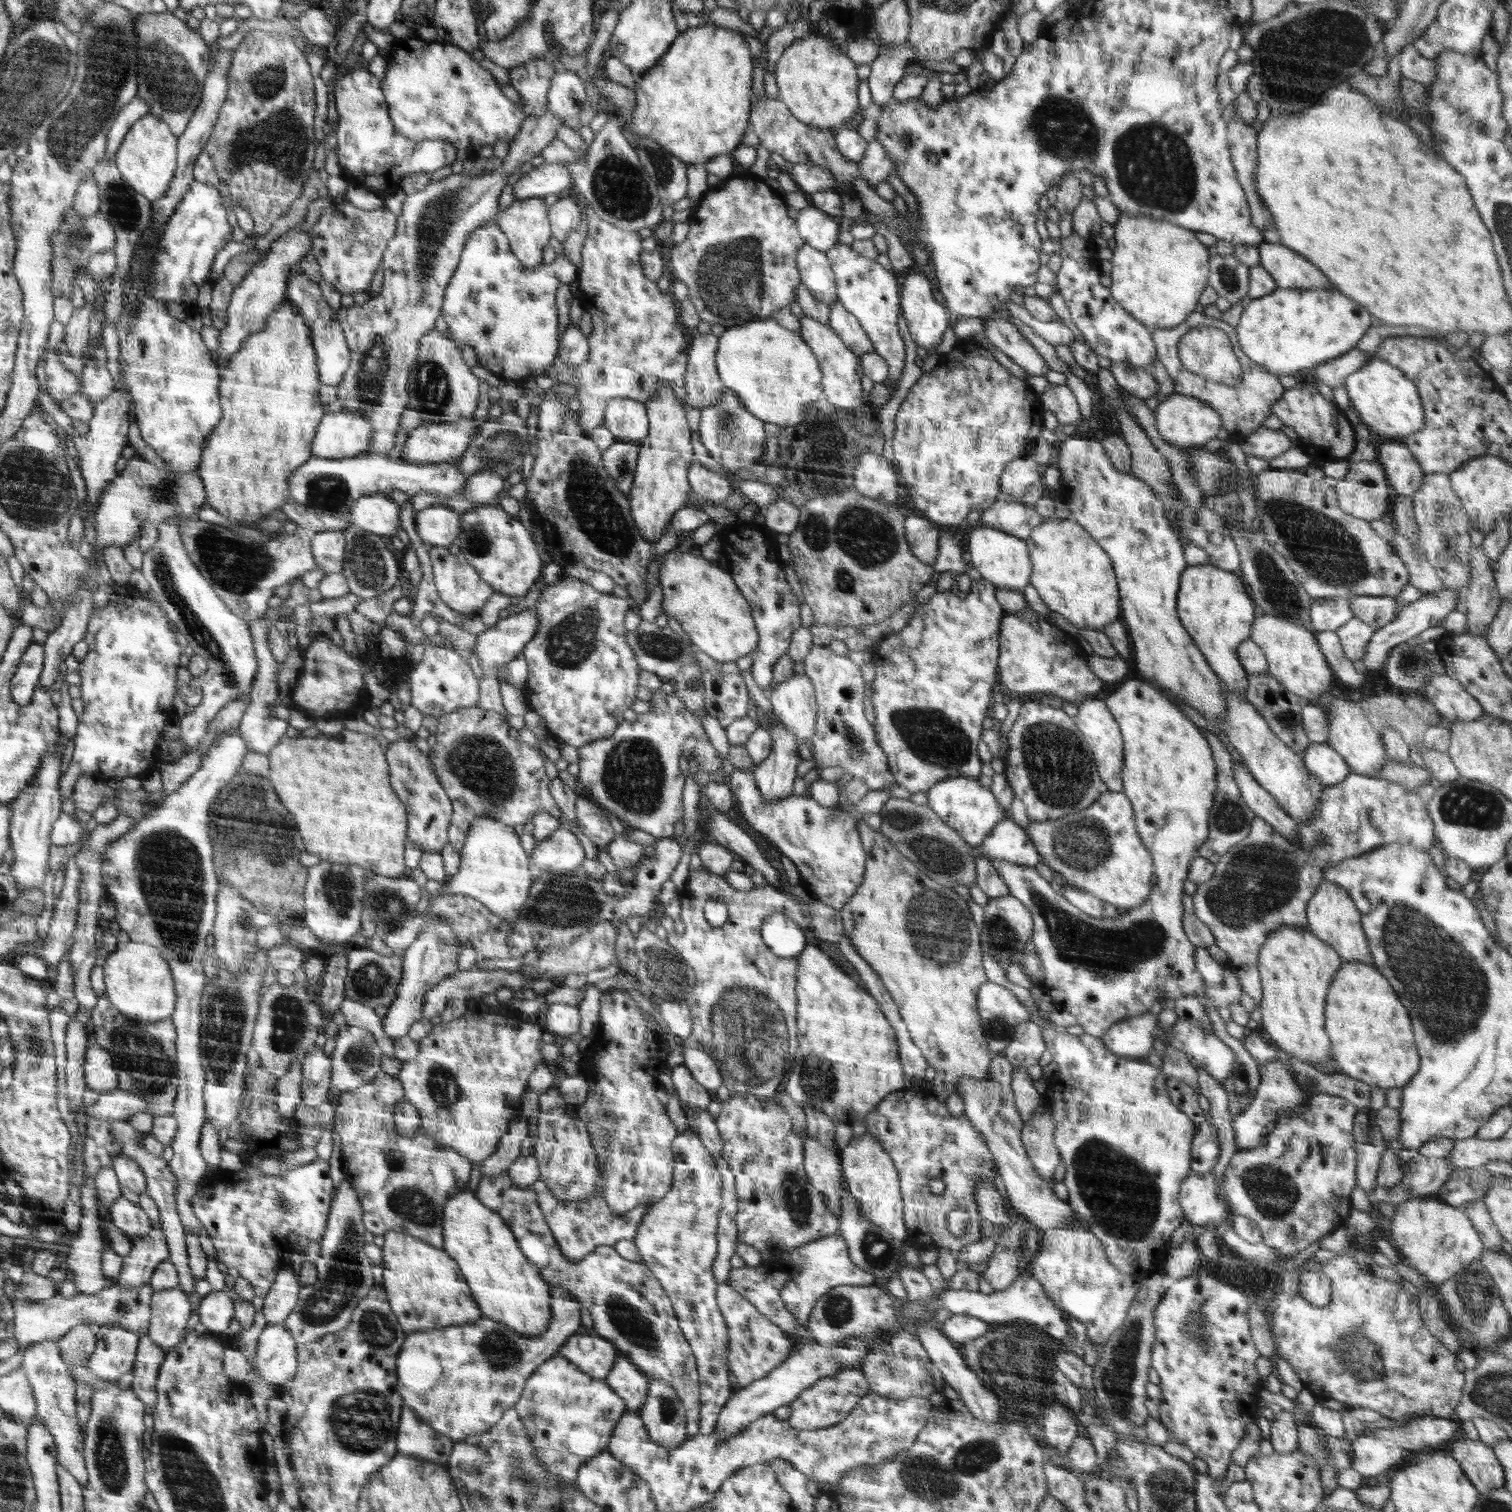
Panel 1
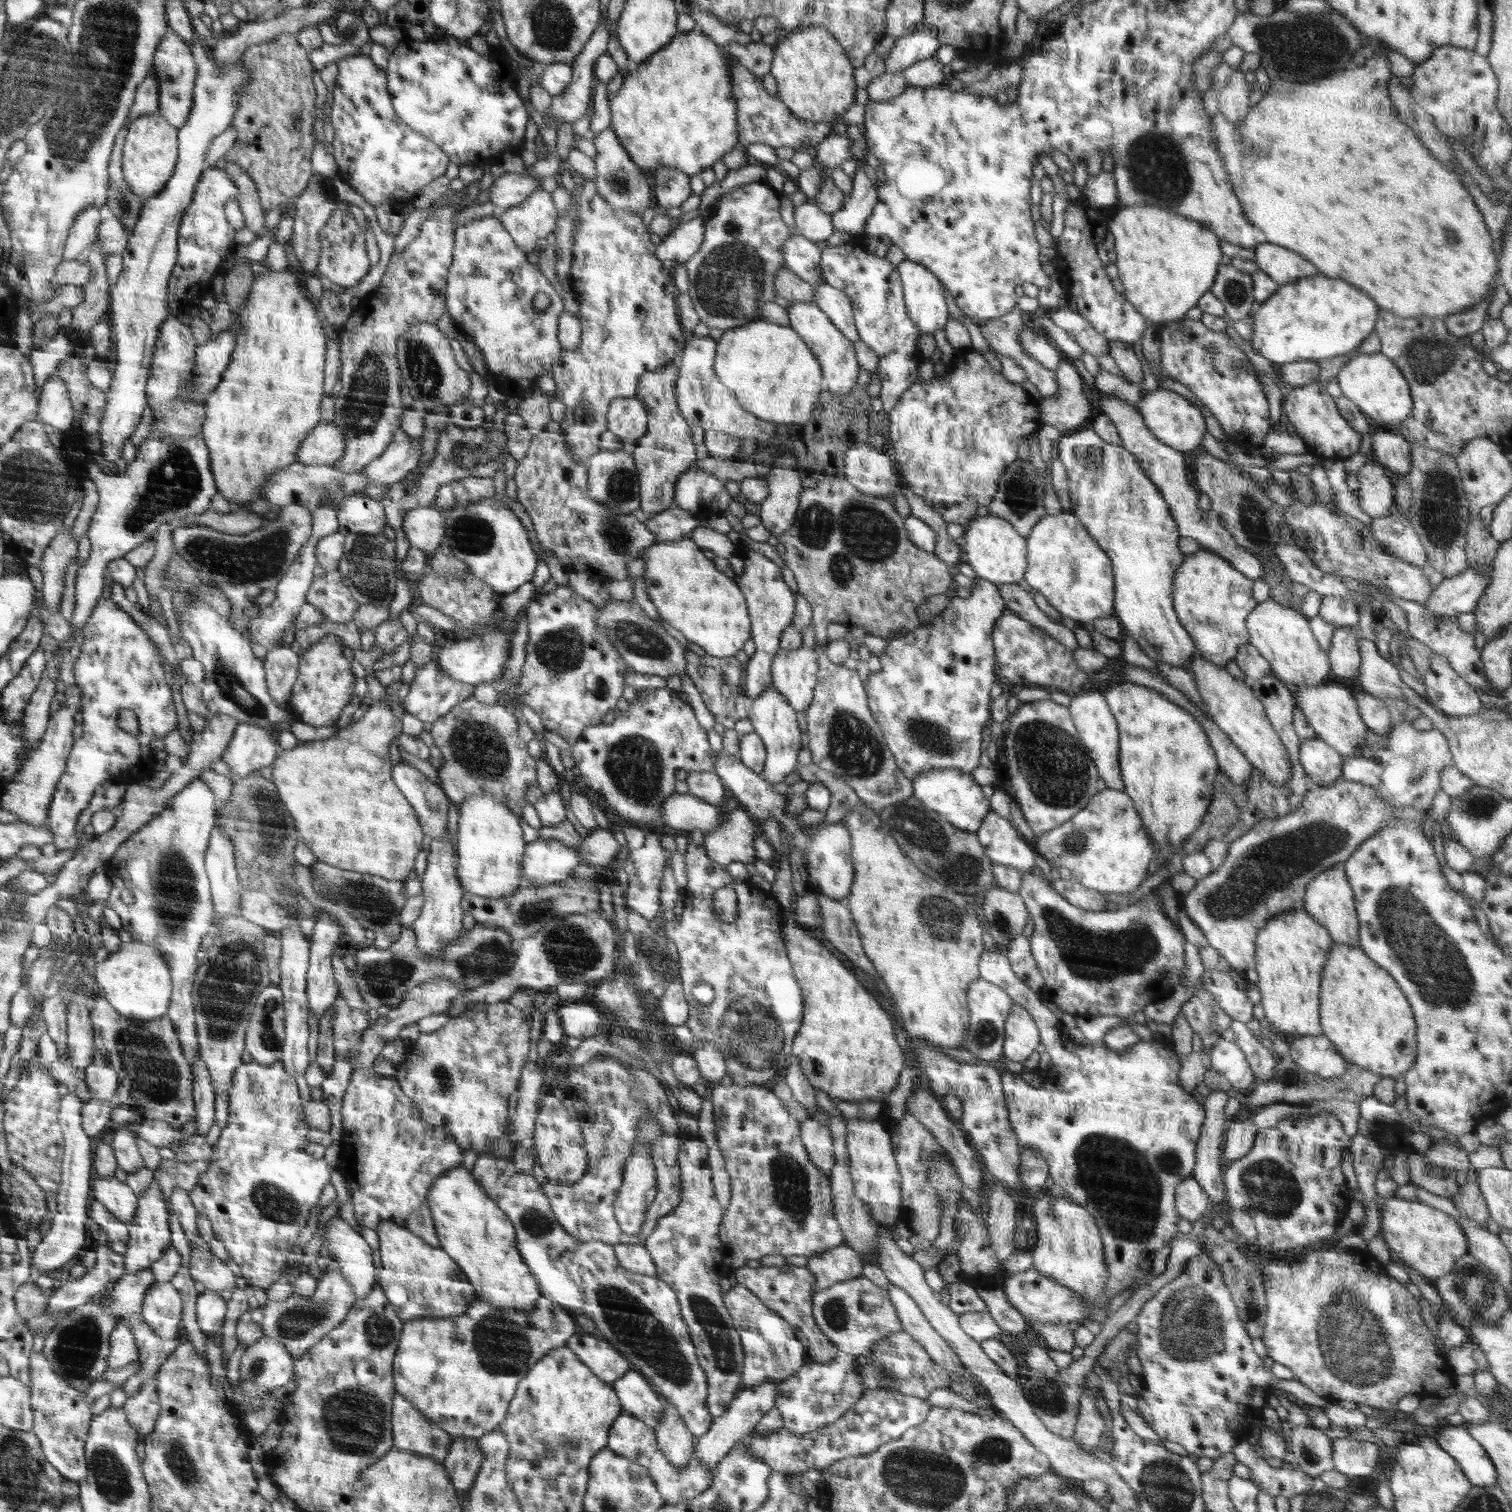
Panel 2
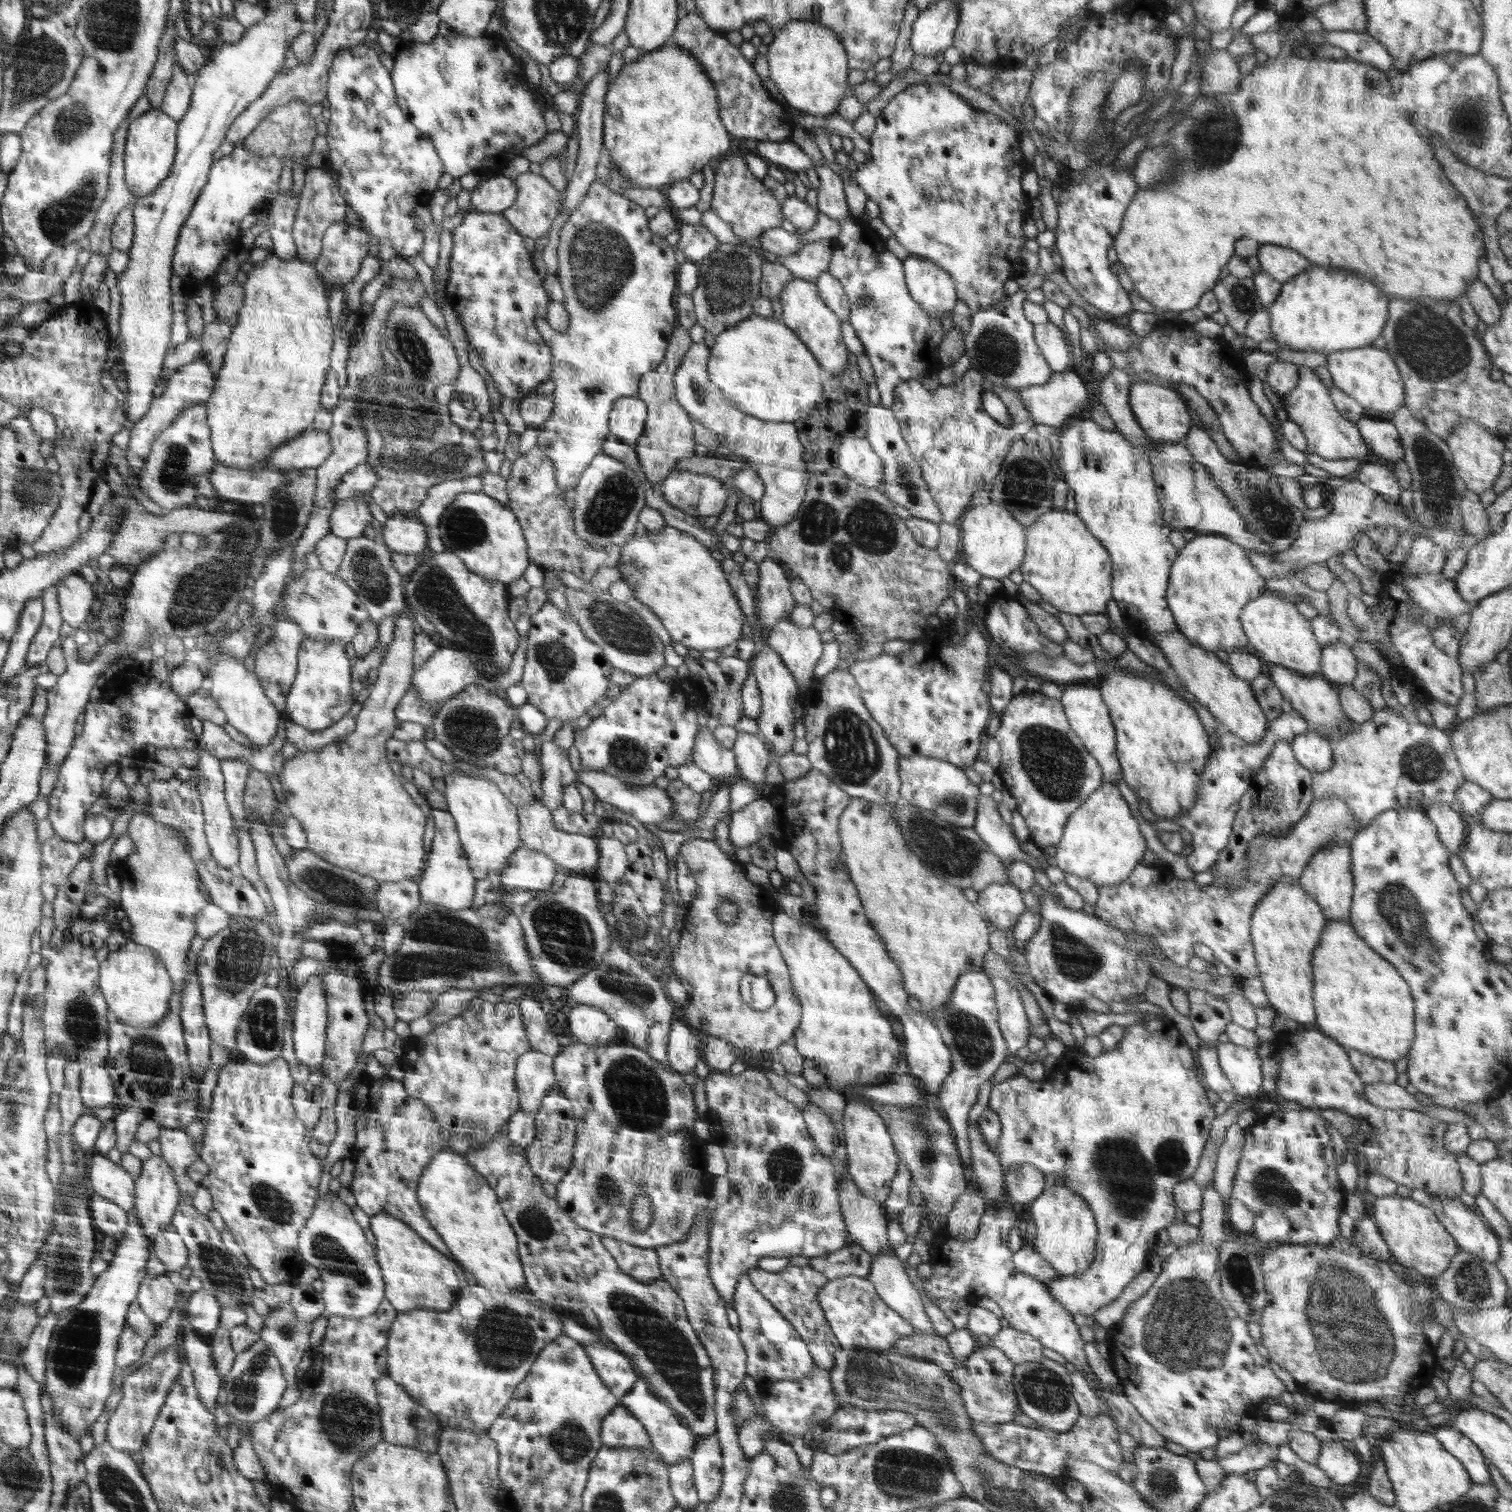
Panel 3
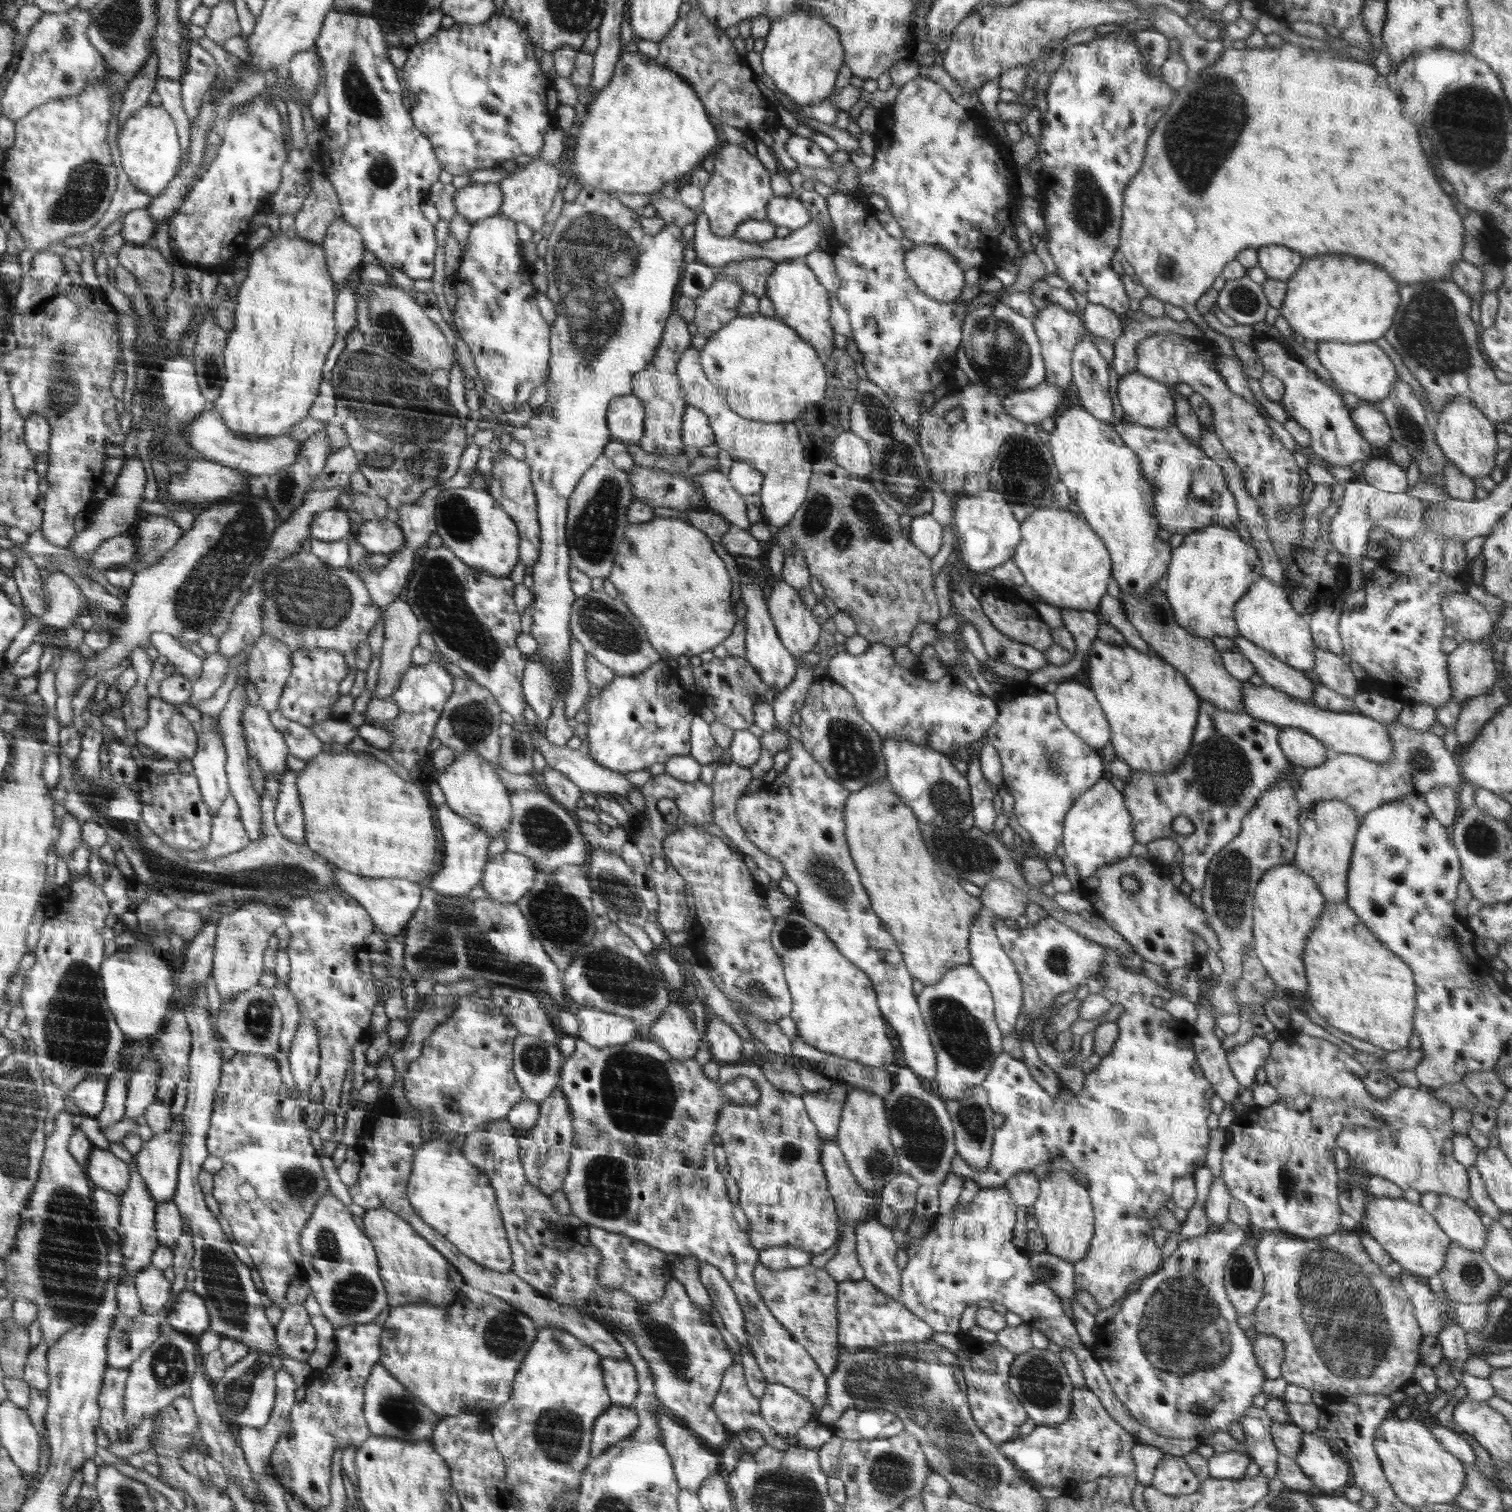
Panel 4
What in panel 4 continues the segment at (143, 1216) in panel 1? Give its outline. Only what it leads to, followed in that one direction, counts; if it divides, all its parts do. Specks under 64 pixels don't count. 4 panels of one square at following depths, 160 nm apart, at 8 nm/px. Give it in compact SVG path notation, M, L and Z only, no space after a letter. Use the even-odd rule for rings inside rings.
M94 1147L89 1157L89 1177L98 1188L123 1195L130 1180L129 1166L109 1150Z

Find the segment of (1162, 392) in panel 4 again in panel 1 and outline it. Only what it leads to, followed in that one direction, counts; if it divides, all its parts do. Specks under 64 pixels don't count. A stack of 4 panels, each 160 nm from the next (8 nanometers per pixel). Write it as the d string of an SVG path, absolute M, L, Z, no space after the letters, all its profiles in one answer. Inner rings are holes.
M1171 394L1158 405L1154 416L1161 437L1166 443L1179 448L1200 447L1222 434L1220 414L1196 397Z

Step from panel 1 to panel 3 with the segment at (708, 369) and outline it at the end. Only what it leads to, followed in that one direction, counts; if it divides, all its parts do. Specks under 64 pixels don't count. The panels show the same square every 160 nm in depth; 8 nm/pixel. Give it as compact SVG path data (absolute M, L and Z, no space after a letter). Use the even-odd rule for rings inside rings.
M706 343L691 345L675 373L675 394L692 420L713 430L719 436L722 446L734 452L732 457L746 461L763 480L760 506L762 520L772 529L785 526L798 513L811 477L802 456L802 444L798 442L798 430L790 422L760 420L734 408L726 395L710 380L707 369L709 356L710 347Z

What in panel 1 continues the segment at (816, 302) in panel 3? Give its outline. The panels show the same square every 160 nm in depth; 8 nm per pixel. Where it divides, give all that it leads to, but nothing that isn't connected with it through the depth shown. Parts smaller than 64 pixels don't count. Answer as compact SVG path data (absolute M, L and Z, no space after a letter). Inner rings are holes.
M804 316L800 320L801 327L798 332L818 359L823 374L823 399L831 402L838 409L854 410L864 405L868 396L862 391L862 385L860 385L860 378L863 376L861 358L842 342L829 324L818 322L809 316Z

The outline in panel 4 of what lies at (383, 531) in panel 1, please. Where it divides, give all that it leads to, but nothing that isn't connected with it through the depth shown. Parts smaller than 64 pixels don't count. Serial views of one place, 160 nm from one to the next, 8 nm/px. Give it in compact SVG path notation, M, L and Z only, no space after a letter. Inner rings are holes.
M339 507L318 513L309 529L310 539L322 541L348 540L352 530L348 514Z

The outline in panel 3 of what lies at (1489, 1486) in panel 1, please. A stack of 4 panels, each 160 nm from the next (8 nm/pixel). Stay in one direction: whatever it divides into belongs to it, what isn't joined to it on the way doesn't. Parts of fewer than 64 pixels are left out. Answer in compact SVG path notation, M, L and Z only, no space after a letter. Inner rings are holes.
M1452 1425L1438 1426L1434 1435L1444 1450L1460 1460L1473 1483L1491 1482L1488 1462L1472 1440Z

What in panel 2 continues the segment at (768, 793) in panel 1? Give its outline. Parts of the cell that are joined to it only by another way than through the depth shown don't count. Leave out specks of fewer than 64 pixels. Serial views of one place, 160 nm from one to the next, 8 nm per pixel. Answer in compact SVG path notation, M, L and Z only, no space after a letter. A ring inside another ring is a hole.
M773 682L758 698L749 702L747 717L751 720L754 732L760 735L767 750L765 768L761 778L769 783L783 782L790 773L795 772L797 767L802 732L796 721L796 713L787 703L786 697L776 690Z

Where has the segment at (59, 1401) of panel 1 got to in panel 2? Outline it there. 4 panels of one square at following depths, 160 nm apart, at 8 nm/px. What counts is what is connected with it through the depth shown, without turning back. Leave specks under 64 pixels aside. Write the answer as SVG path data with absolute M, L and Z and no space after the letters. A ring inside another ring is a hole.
M32 1350L29 1356L29 1365L31 1406L34 1408L34 1428L31 1431L38 1437L40 1448L44 1451L46 1461L68 1481L79 1484L90 1473L90 1467L86 1460L86 1442L88 1434L90 1434L93 1417L91 1402L54 1370L54 1365L43 1351L36 1352Z

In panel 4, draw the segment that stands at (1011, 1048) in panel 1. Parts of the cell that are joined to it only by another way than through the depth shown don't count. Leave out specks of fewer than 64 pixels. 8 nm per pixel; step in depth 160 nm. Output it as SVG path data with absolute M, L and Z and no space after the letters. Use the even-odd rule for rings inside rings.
M984 907L975 916L970 927L969 953L971 961L969 965L978 971L980 978L988 984L993 998L995 1021L997 1022L998 1030L1005 1036L1011 1034L1014 1031L1014 1026L1016 1026L1016 1020L1022 1009L1022 988L1014 963L1010 960L996 936L993 927L994 921L995 917Z

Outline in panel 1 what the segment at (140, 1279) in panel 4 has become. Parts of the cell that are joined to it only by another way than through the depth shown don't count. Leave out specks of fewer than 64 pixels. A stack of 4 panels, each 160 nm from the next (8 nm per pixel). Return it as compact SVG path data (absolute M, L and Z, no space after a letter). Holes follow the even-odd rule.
M177 1287L155 1292L151 1298L148 1336L166 1352L184 1340L190 1318L190 1302Z

